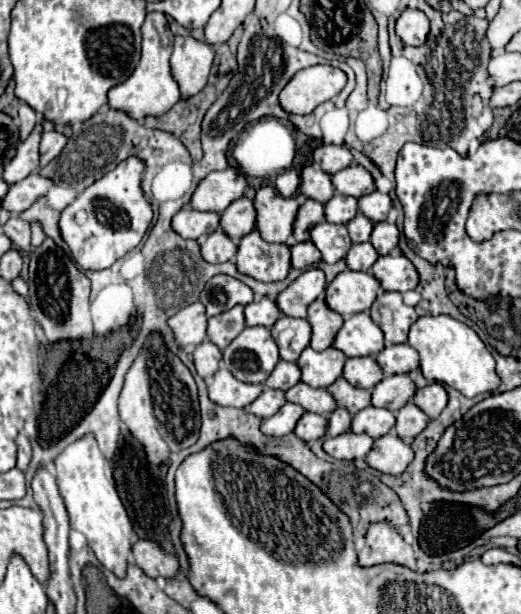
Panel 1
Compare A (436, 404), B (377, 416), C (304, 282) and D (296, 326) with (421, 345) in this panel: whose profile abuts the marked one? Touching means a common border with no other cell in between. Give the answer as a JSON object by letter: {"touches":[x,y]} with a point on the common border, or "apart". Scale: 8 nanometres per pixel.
{"A":{"touches":[438,382]},"B":"apart","C":"apart","D":"apart"}

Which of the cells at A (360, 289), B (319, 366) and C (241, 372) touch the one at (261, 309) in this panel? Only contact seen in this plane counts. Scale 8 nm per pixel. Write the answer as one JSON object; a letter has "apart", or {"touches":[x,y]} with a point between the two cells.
{"A":"apart","B":"apart","C":{"touches":[259,325]}}

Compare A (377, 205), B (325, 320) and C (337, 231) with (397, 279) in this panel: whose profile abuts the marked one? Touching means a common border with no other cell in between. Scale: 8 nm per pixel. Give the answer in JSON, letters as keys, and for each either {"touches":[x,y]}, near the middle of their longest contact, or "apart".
{"A":"apart","B":"apart","C":"apart"}

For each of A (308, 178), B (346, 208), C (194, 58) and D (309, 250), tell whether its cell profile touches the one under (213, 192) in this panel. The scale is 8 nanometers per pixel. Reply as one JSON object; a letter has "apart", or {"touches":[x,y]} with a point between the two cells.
{"A":"apart","B":"apart","C":"apart","D":"apart"}

